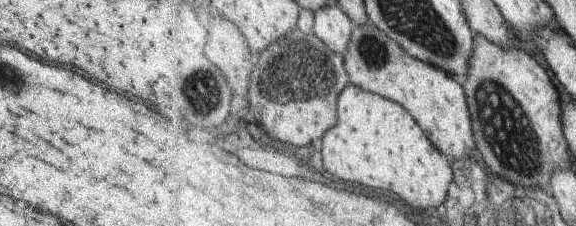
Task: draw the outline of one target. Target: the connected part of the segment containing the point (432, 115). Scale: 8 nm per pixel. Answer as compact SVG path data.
M372 23L355 25L344 59L350 83L402 104L454 165L463 163L478 150L465 87L449 71L410 55Z

